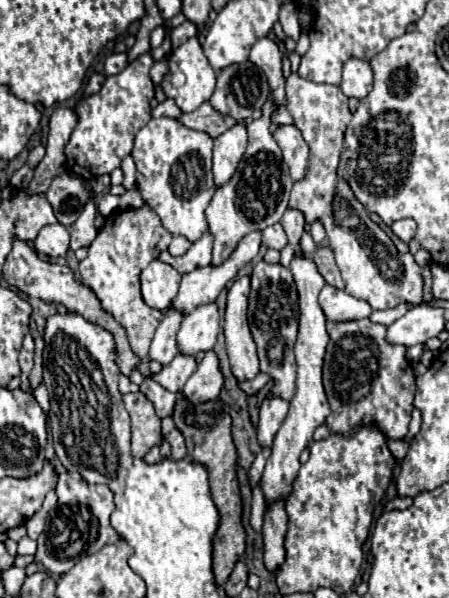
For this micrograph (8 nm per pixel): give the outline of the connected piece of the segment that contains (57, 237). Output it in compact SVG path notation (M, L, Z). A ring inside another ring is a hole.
M60 223L42 227L40 235L34 239L34 249L48 257L64 255L68 251L68 245L70 245L70 231Z

